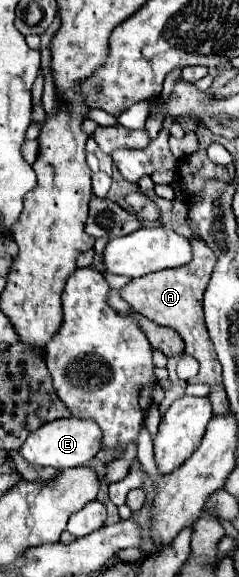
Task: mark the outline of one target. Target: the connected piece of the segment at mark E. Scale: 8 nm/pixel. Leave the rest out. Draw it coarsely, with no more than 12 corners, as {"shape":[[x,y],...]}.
{"shape":[[86,418],[52,420],[18,450],[30,464],[74,468],[102,450]]}

